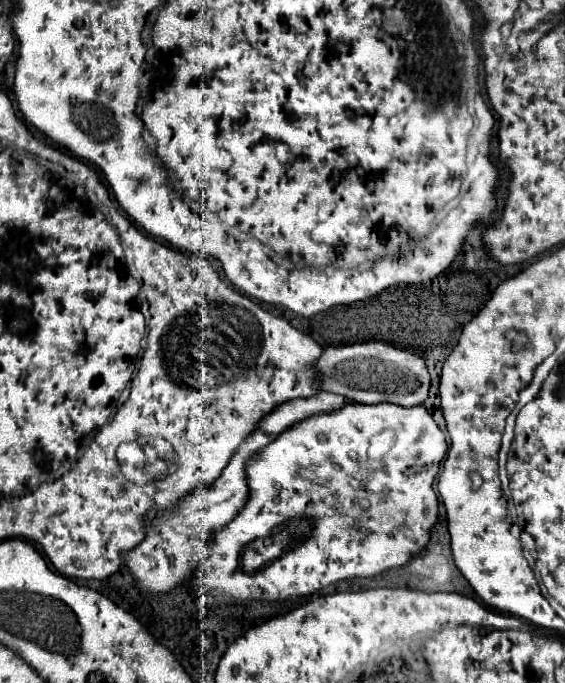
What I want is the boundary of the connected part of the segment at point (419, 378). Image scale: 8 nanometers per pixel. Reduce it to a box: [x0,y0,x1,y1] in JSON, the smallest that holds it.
[317,341,431,407]

